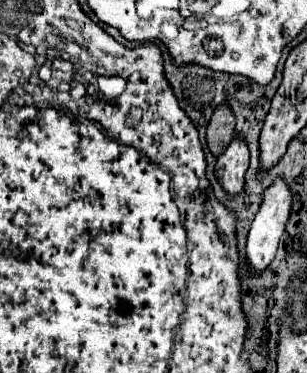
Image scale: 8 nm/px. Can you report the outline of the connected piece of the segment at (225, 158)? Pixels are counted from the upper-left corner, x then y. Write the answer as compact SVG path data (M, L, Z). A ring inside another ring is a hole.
M240 135L232 139L228 149L218 157L216 161L216 177L224 185L228 193L240 193L244 187L244 175L250 165L250 155L248 155L248 143Z

